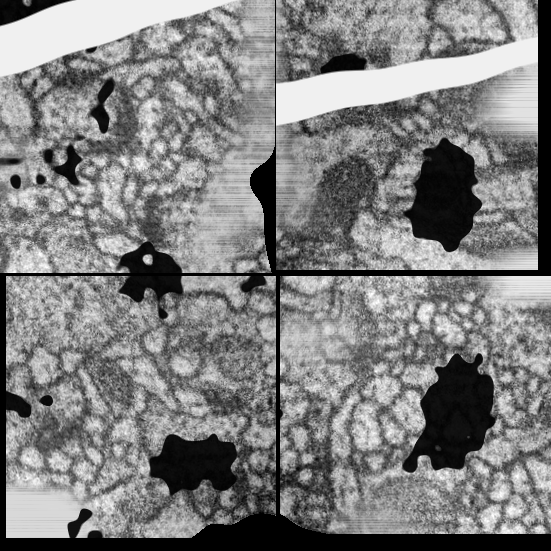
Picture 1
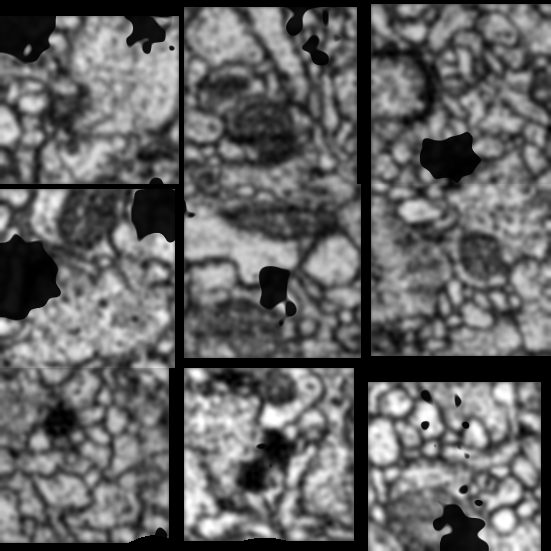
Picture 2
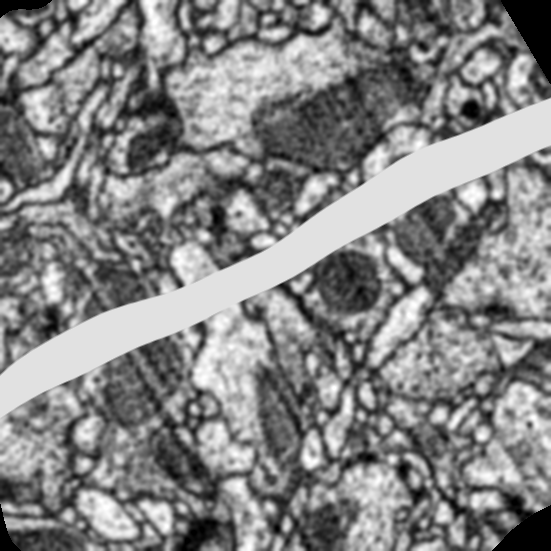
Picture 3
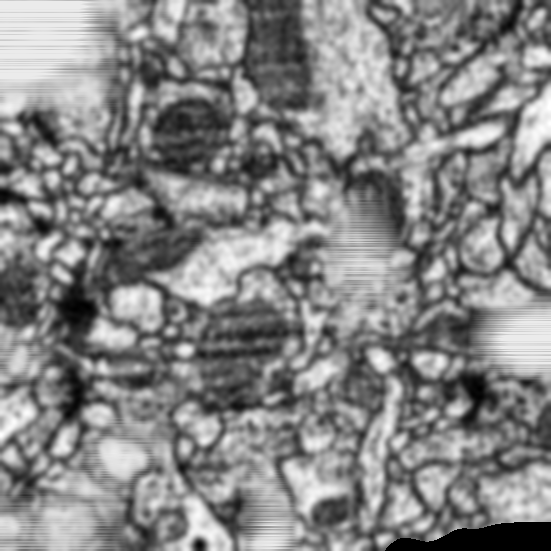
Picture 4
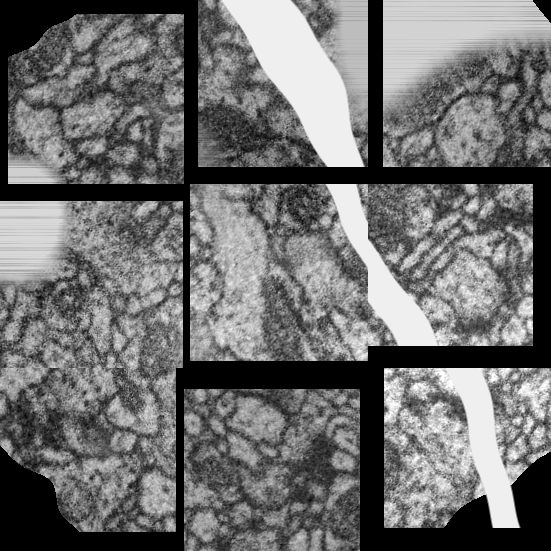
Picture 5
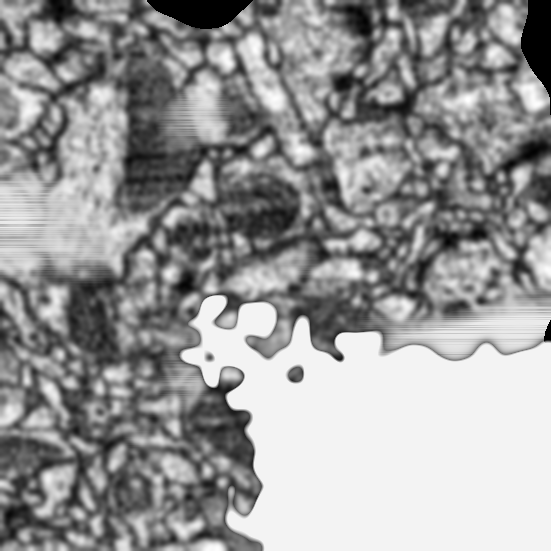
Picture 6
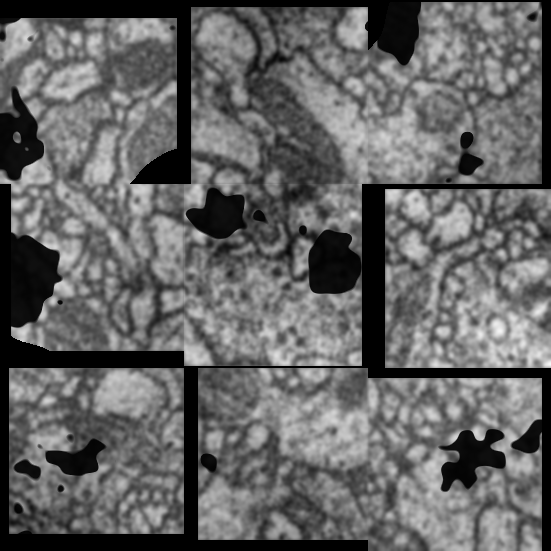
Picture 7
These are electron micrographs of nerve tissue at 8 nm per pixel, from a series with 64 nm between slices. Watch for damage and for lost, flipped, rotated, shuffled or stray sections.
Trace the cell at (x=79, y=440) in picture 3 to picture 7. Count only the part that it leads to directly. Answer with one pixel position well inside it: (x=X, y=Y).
(x=521, y=276)

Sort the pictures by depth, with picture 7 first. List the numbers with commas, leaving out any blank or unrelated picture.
7, 1, 2, 5, 4, 6, 3

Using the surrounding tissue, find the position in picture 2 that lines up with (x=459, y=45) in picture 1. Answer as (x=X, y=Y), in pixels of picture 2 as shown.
(x=215, y=65)

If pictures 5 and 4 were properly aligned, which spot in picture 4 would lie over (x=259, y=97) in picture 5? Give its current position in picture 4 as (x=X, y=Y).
(x=371, y=132)

